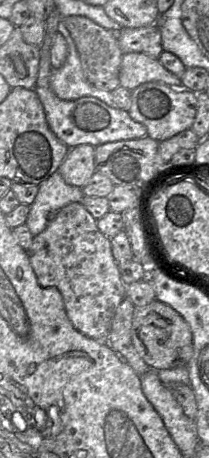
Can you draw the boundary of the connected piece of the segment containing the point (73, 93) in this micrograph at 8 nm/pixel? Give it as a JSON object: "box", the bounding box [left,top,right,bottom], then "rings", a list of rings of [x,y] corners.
{"box":[50,21,116,108],"rings":[[[63,21],[58,25],[58,32],[67,42],[68,56],[64,65],[55,69],[50,77],[52,91],[62,100],[95,97],[108,106],[116,108],[112,92],[97,89],[85,78],[75,42]]]}

